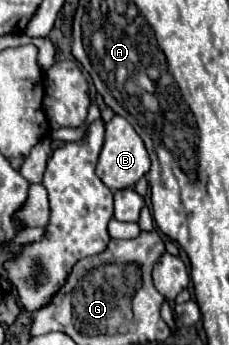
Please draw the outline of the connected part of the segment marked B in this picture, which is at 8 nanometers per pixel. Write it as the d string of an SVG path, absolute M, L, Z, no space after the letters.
M113 115L113 119L109 123L105 123L105 143L99 155L99 163L97 163L97 175L99 179L111 189L127 189L133 187L141 177L145 177L149 173L149 155L147 149L141 141L141 137L137 135L137 131L127 123L127 119Z

